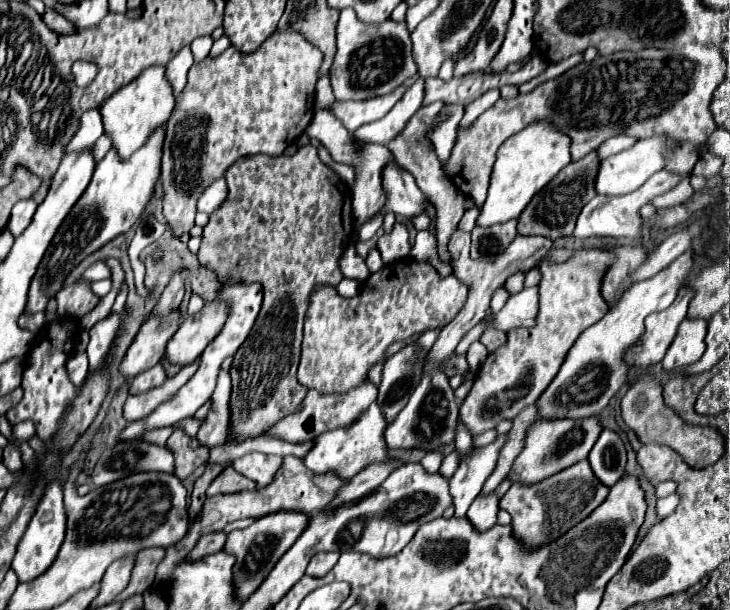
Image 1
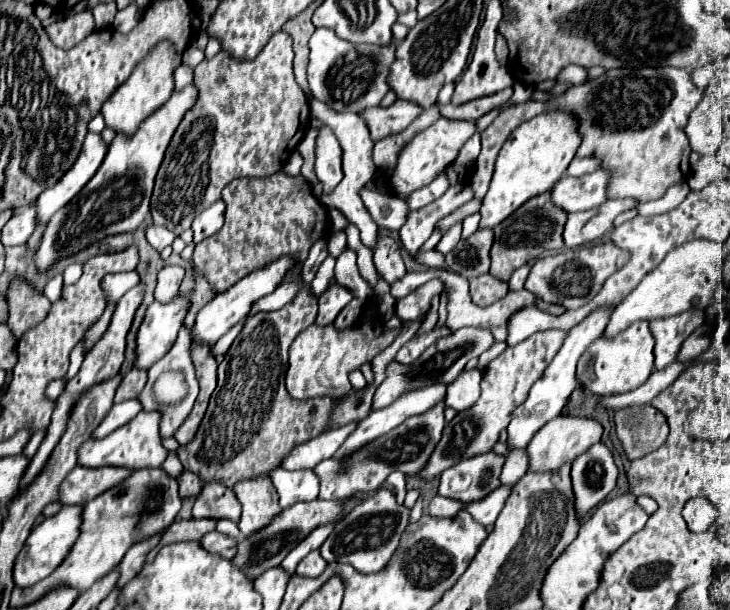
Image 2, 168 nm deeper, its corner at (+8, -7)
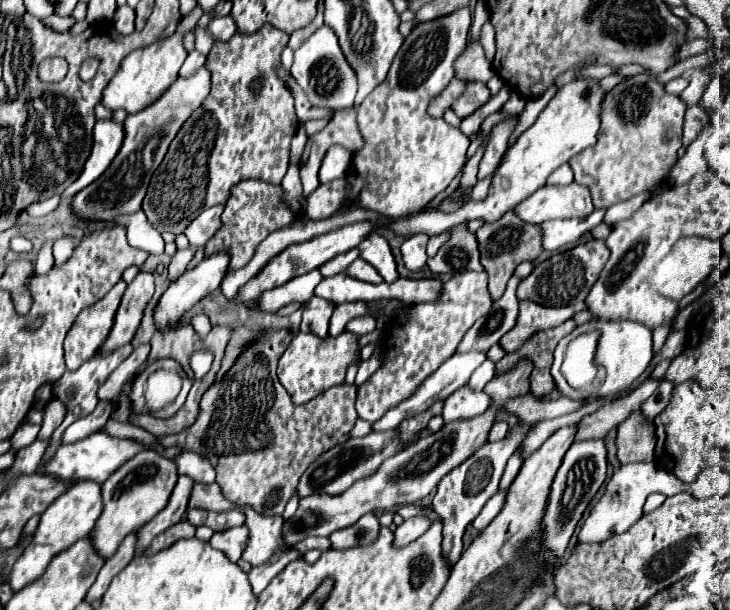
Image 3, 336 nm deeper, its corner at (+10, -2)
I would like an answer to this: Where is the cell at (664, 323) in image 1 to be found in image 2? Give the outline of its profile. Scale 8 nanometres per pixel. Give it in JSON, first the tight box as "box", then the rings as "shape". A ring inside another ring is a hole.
{"box":[579,322,655,396],"shape":[[[635,322],[611,340],[601,336],[587,348],[587,352],[579,362],[579,370],[589,372],[585,374],[583,384],[591,394],[599,394],[599,396],[611,396],[611,394],[635,390],[653,372],[653,348],[655,348],[655,338],[651,334],[649,322]]]}

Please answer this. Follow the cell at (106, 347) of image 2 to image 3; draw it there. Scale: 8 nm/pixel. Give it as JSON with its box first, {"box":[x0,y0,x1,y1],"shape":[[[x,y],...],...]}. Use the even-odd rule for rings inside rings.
{"box":[99,271,155,353],"shape":[[[141,271],[127,285],[127,291],[125,291],[123,301],[121,301],[117,315],[115,315],[115,325],[113,325],[107,341],[99,349],[99,353],[111,353],[113,349],[117,349],[121,345],[131,343],[131,339],[135,337],[135,333],[141,325],[143,311],[153,297],[153,291],[155,291],[153,273],[145,273],[145,271]]]}

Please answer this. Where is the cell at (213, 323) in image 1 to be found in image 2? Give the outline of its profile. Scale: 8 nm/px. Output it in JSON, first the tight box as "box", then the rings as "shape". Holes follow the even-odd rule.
{"box":[191,258,293,346],"shape":[[[279,258],[279,260],[271,262],[271,264],[267,264],[265,268],[259,268],[259,270],[255,270],[255,272],[251,272],[249,276],[245,276],[243,280],[239,280],[239,282],[237,282],[235,286],[231,286],[229,290],[217,294],[209,304],[205,304],[205,306],[199,310],[199,314],[197,314],[197,318],[195,318],[195,324],[193,324],[193,328],[191,328],[193,340],[195,340],[195,342],[205,342],[207,346],[213,346],[223,334],[227,334],[237,322],[241,322],[241,320],[247,316],[251,304],[253,304],[257,298],[261,298],[261,296],[273,292],[273,290],[281,284],[285,272],[289,272],[291,266],[293,266],[293,260],[291,260],[291,258]]]}

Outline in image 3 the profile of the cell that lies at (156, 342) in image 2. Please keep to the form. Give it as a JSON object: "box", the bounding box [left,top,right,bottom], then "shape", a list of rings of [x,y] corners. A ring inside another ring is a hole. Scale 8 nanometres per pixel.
{"box":[155,251,229,329],"shape":[[[219,251],[219,253],[213,253],[209,257],[205,257],[195,269],[183,273],[177,281],[173,281],[169,285],[169,289],[163,293],[157,309],[155,309],[155,323],[157,327],[165,327],[165,329],[173,329],[177,327],[179,319],[183,317],[183,313],[187,309],[191,309],[197,301],[201,301],[203,297],[207,297],[211,291],[215,291],[223,277],[227,275],[227,269],[229,269],[229,251]]]}

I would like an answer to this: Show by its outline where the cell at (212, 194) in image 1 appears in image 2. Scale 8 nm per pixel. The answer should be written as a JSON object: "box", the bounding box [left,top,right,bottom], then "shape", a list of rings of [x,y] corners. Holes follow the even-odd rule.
{"box":[193,200,225,242],"shape":[[[219,200],[215,204],[211,204],[207,210],[203,210],[195,220],[193,220],[193,240],[201,242],[207,236],[215,234],[221,226],[223,226],[223,212],[225,212],[225,204]]]}

